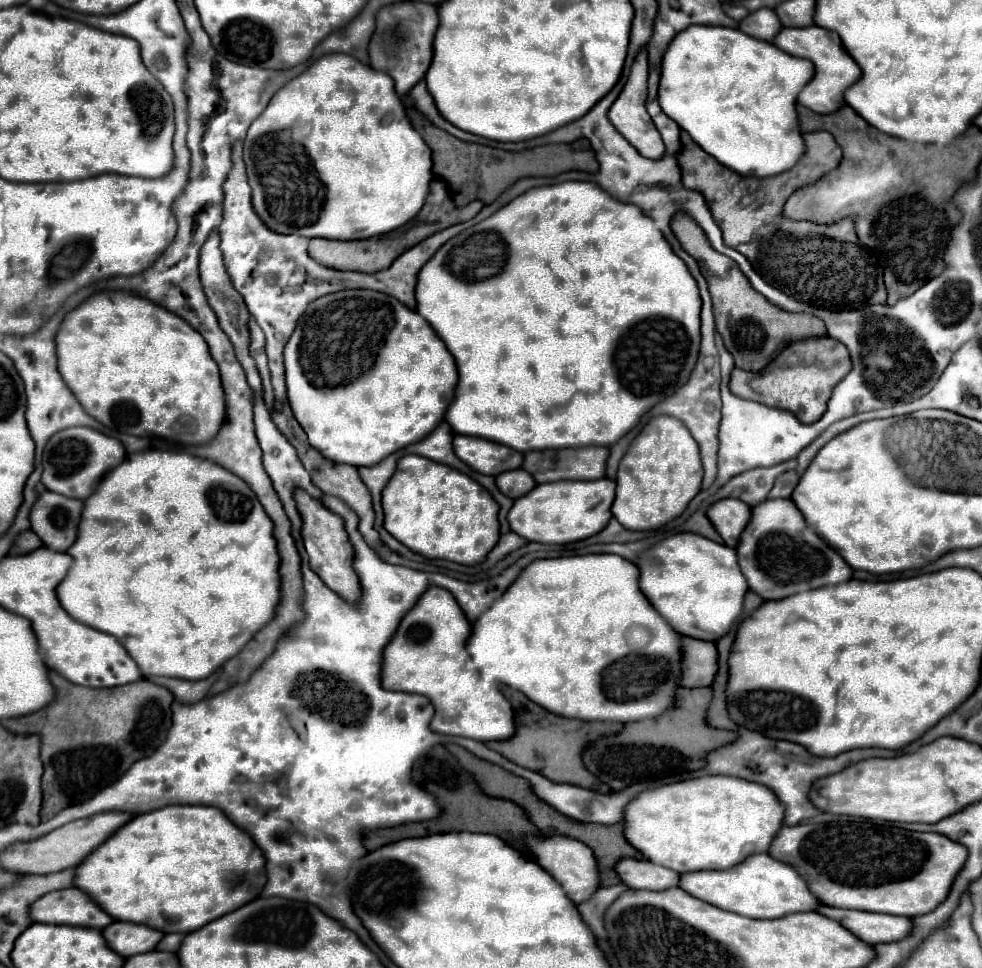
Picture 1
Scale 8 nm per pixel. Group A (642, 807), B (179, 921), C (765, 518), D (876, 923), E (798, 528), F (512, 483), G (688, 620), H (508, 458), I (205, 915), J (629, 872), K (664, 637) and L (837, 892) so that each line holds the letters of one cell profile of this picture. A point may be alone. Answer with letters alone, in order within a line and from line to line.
A
B I
C E
D
F
G
H
J
K
L

